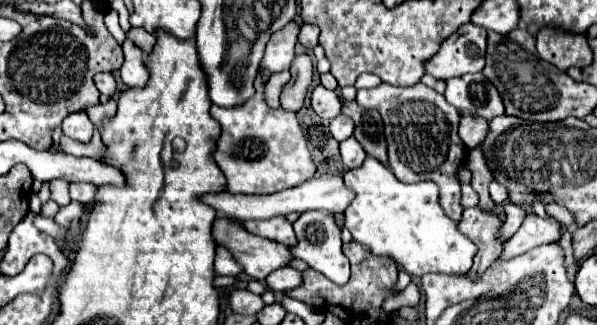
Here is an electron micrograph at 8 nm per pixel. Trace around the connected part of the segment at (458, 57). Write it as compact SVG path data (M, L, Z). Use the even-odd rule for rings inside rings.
M465 24L441 44L441 50L425 64L425 70L441 80L481 72L485 66L485 46L487 30L475 24Z

